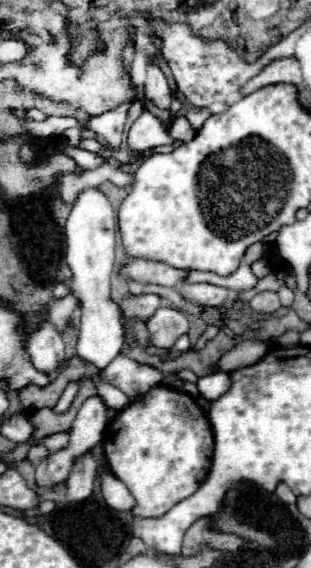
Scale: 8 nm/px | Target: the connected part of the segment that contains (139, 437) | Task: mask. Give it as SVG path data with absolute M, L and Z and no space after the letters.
M154 386L144 398L130 402L104 432L110 468L130 488L138 502L132 514L140 518L164 516L174 504L192 496L210 470L212 450L212 426L202 408L192 396L168 386Z

